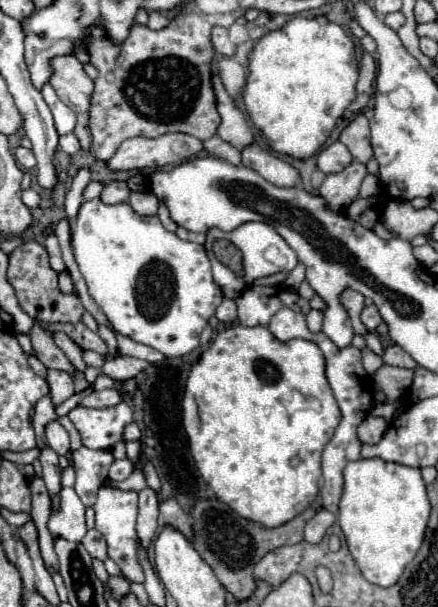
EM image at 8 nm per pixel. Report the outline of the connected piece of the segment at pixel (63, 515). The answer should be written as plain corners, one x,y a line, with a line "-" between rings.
63,488
59,493
60,508
47,522
53,536
63,536
71,542
81,542
87,532
85,526
85,506
73,488

